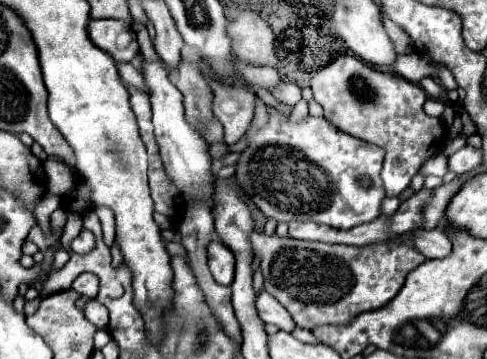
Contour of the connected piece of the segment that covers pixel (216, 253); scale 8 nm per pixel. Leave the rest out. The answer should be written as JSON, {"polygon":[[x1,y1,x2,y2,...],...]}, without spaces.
{"polygon":[[219,240,209,244,209,270,217,284,231,286,235,280,235,256,233,252]]}

